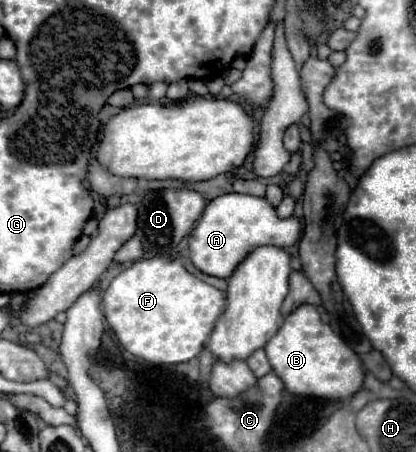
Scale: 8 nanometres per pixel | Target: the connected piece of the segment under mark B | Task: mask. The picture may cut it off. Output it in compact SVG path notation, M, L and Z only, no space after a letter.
M302 304L294 308L280 330L266 342L264 352L272 366L272 372L284 382L286 390L298 396L316 396L328 400L348 400L360 388L364 370L354 350L322 322L316 306Z

